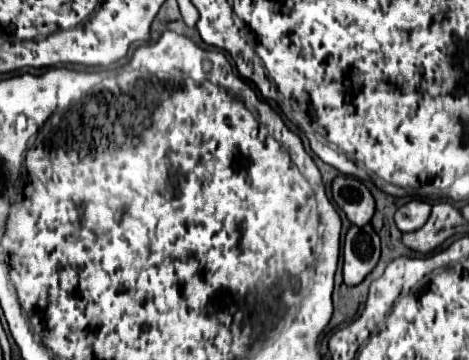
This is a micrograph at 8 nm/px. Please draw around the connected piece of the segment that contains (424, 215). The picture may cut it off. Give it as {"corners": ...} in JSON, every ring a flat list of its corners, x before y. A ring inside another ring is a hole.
{"corners":[[412,200,396,212,396,226,400,228,400,232,414,232,426,224,430,210,432,210,430,204]]}

